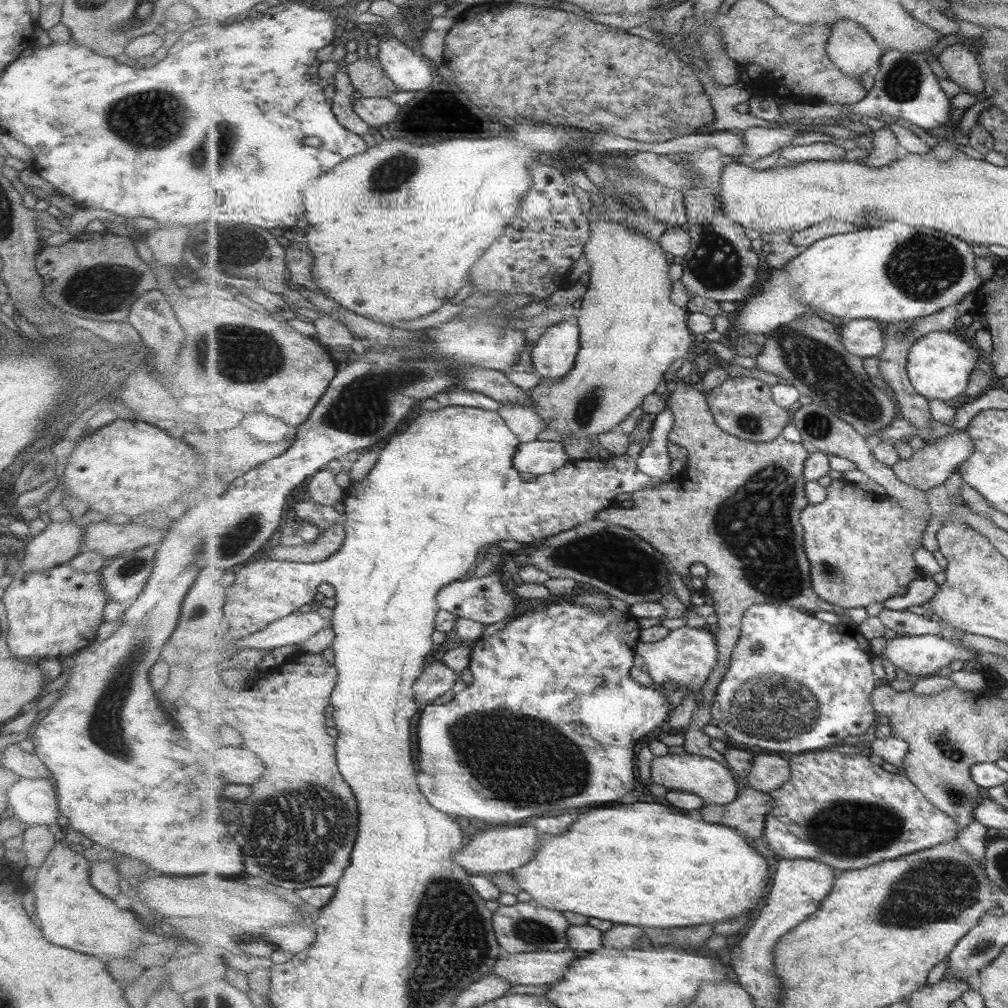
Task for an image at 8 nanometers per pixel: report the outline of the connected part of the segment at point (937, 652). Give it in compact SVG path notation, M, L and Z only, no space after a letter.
M937 635L896 636L887 640L882 652L895 667L906 670L915 679L935 675L939 668L957 659L973 660L978 653L972 654L969 648L955 646Z

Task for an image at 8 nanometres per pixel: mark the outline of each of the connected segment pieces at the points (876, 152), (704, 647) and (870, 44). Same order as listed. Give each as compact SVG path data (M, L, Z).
M883 127L871 133L874 142L874 149L868 155L864 164L872 167L882 167L890 165L892 162L899 160L903 157L897 134L891 128Z
M687 626L675 629L667 638L659 642L640 642L636 648L636 654L641 658L640 664L647 671L657 687L663 687L669 683L677 686L683 685L703 700L702 686L710 677L713 669L718 665L718 642L716 636L706 628L689 628Z
M843 19L832 26L828 50L833 62L844 70L847 76L859 80L869 71L876 76L876 70L885 52L876 38L853 19Z

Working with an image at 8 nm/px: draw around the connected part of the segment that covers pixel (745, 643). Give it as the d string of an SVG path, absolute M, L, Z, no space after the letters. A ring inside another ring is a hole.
M771 603L750 606L750 609L747 610L746 616L742 620L742 636L733 651L729 672L721 681L721 684L719 684L718 692L714 698L712 723L726 734L727 738L724 741L729 741L731 749L735 748L733 746L735 742L742 742L743 748L737 746L735 749L743 749L755 757L770 753L771 755L780 754L791 757L806 753L807 751L819 751L834 745L843 745L849 738L865 734L869 730L869 726L875 722L875 714L877 712L872 701L872 696L874 696L875 689L879 687L881 682L877 679L875 670L873 670L874 656L869 645L869 639L860 633L857 626L854 627L842 622L831 625L823 622L823 620L819 620L819 618L815 618L811 614L800 612L794 606Z

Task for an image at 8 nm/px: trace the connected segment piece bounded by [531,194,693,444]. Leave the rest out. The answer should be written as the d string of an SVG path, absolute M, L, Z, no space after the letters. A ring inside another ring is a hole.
M590 194L589 199L592 201L592 208L590 210L591 236L589 237L589 242L586 244L584 256L586 257L586 260L590 262L590 282L588 284L589 290L587 290L587 294L582 298L582 307L579 311L575 312L575 315L578 318L577 323L580 328L581 351L579 352L575 368L568 374L568 376L565 378L558 378L558 380L543 378L531 390L535 410L537 414L545 420L545 424L547 424L547 429L545 429L538 438L541 440L555 440L563 444L564 438L567 435L590 437L590 435L599 434L599 432L616 430L619 423L625 420L627 416L629 416L629 414L639 406L639 404L642 404L647 395L653 394L655 390L663 384L665 381L663 379L663 374L665 374L665 372L669 372L672 368L679 366L682 361L686 359L687 352L689 352L691 350L691 346L693 346L691 336L693 333L688 326L688 318L690 317L690 315L687 314L688 309L686 307L676 306L672 299L674 291L674 282L671 280L670 275L672 265L669 264L669 260L667 260L668 254L663 248L662 243L656 243L649 237L646 237L643 233L636 231L633 227L610 219L602 207L601 195L591 196Z

